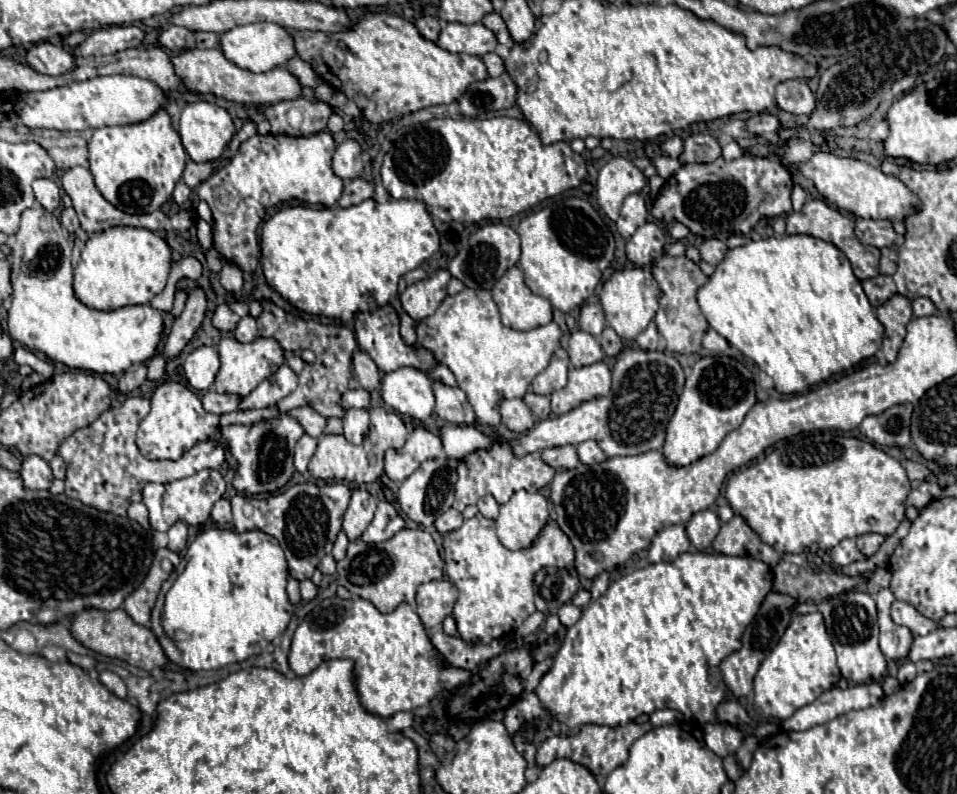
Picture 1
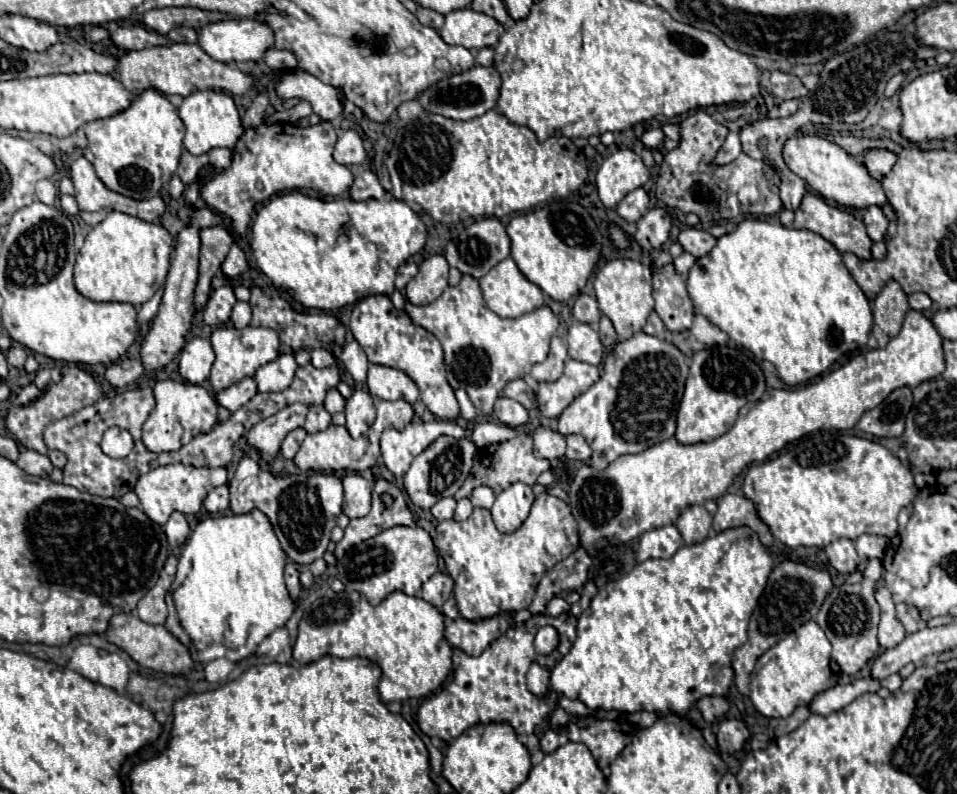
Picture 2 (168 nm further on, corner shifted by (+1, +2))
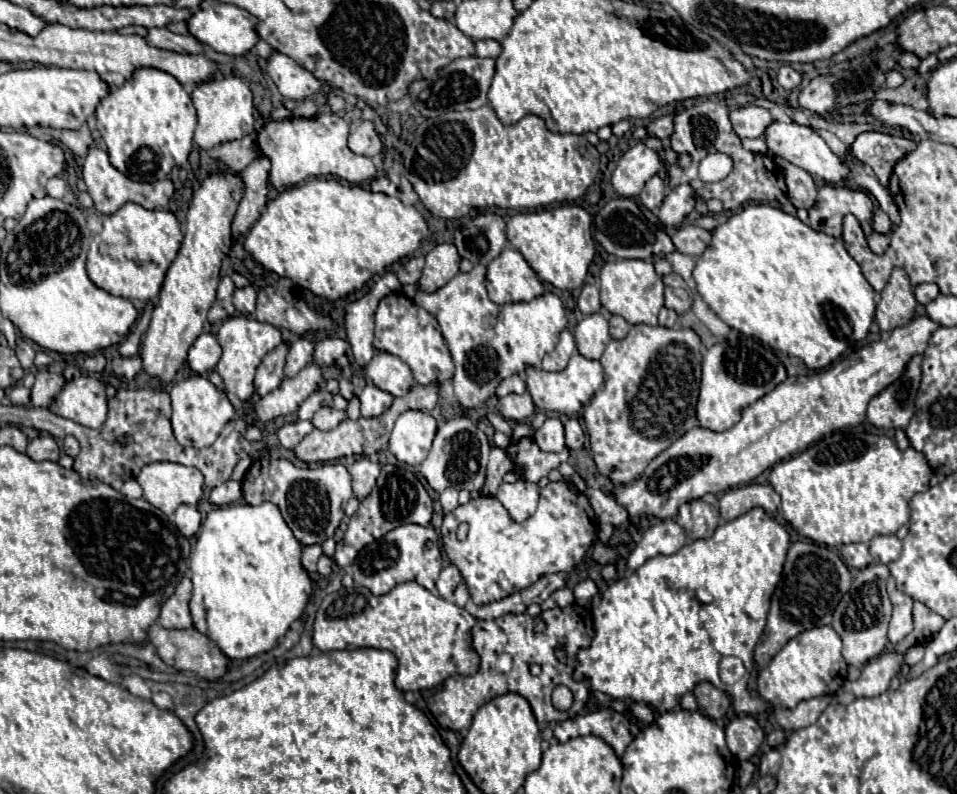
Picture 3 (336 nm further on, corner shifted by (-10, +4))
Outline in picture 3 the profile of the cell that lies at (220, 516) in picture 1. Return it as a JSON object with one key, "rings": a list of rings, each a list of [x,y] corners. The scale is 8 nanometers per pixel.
{"rings":[[[228,480],[228,482],[220,484],[220,486],[216,486],[216,488],[210,492],[210,496],[208,496],[208,500],[210,500],[212,504],[216,504],[216,506],[234,504],[234,502],[238,502],[240,498],[242,498],[242,488],[240,488],[240,484],[238,484],[236,480]]]}

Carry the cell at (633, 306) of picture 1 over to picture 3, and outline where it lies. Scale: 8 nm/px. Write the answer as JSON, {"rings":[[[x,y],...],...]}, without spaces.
{"rings":[[[616,260],[616,262],[606,262],[600,270],[600,302],[610,314],[622,316],[630,324],[648,324],[656,326],[658,324],[658,312],[664,306],[664,283],[662,278],[654,272],[654,266],[644,260]]]}

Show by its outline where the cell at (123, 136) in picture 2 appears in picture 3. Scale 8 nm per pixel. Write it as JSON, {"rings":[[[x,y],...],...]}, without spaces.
{"rings":[[[138,68],[120,88],[114,88],[100,100],[96,122],[108,146],[112,166],[132,180],[156,182],[166,178],[174,166],[188,160],[196,128],[196,110],[174,76],[156,68]]]}

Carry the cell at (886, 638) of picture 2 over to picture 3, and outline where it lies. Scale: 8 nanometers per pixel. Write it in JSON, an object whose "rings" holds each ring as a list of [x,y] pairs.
{"rings":[[[894,578],[888,580],[888,594],[894,606],[892,620],[890,620],[890,630],[888,630],[888,640],[892,644],[898,644],[902,638],[906,638],[912,632],[912,598],[902,594],[896,588]]]}

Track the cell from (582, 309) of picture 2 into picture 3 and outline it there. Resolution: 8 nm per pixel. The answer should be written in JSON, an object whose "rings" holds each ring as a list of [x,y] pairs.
{"rings":[[[584,284],[580,298],[578,298],[578,308],[582,314],[594,314],[600,312],[600,294],[594,284]]]}

